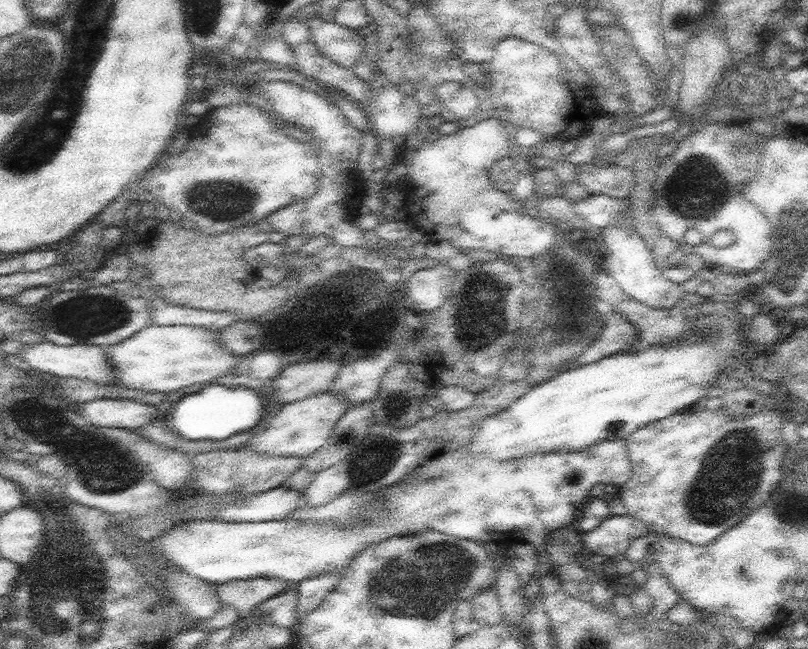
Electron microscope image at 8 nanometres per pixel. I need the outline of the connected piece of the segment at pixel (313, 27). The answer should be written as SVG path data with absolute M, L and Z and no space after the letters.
M318 15L309 20L312 40L318 50L344 68L354 68L359 56L365 54L365 41L358 31L341 24L326 22Z

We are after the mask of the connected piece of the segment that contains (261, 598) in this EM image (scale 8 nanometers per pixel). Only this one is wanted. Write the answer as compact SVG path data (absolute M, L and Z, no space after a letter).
M260 577L250 580L235 580L217 585L217 593L221 604L234 605L240 619L248 616L259 604L270 600L296 583L279 578Z

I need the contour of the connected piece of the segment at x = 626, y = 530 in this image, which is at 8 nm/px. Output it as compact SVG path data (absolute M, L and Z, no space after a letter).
M628 513L624 516L611 514L598 528L582 534L587 560L624 555L633 540L648 533L647 524L642 520Z

